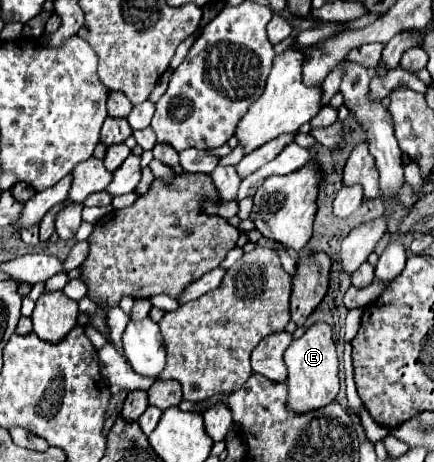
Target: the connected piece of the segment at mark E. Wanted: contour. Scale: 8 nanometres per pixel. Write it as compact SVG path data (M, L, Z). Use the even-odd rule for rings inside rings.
M326 323L312 325L300 339L294 339L284 353L284 365L288 369L288 411L302 415L332 403L338 395L338 355L332 341L332 329Z

